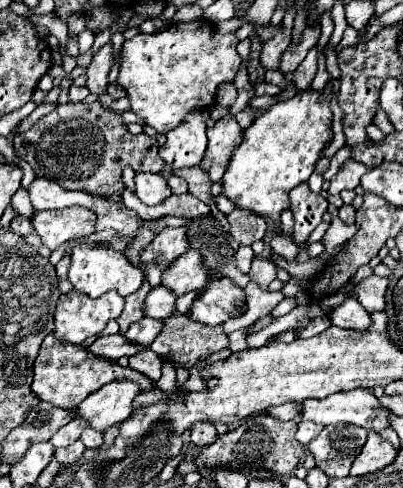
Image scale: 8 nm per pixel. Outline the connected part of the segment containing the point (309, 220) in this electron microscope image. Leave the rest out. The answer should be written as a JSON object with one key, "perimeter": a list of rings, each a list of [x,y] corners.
{"perimeter":[[[308,182],[298,184],[290,192],[290,202],[292,202],[292,214],[294,214],[294,234],[292,238],[296,240],[298,246],[306,244],[306,238],[310,232],[322,222],[322,214],[328,208],[326,198],[320,194],[314,194],[308,186]]]}

